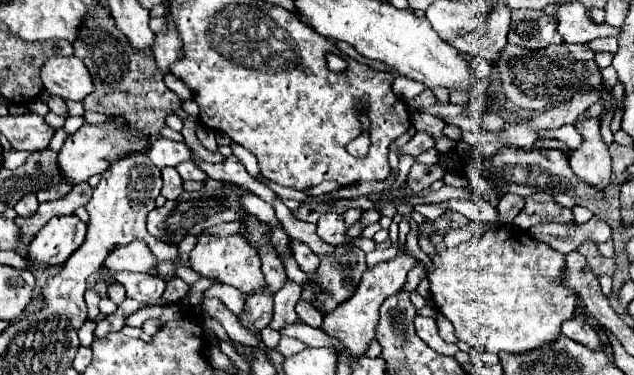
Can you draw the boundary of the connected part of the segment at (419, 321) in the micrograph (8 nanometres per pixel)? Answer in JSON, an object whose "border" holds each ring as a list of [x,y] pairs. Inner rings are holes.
{"border":[[[416,315],[414,325],[416,325],[416,335],[418,335],[422,341],[426,341],[432,349],[436,349],[438,353],[453,356],[460,351],[456,345],[446,345],[446,343],[440,339],[440,335],[438,335],[438,327],[436,327],[436,319]]]}

